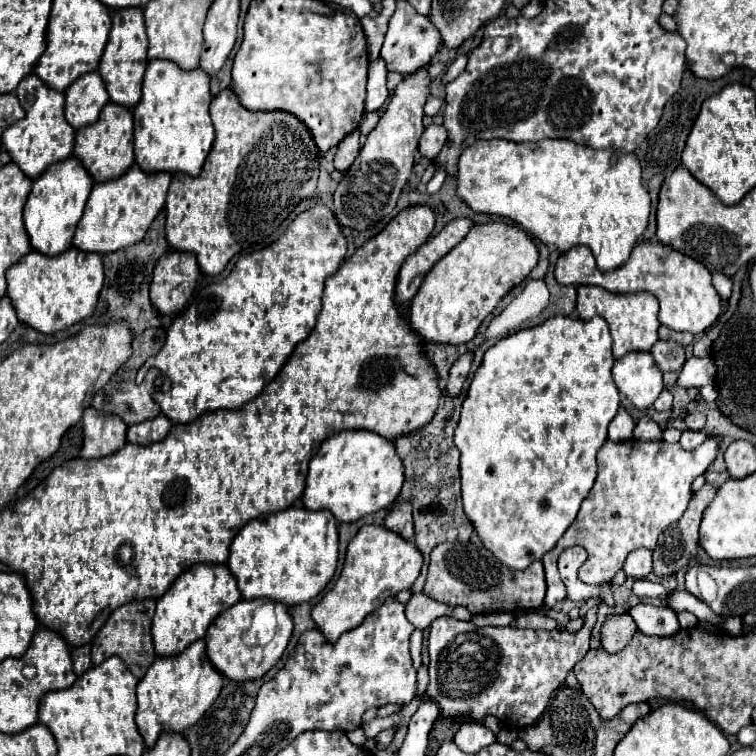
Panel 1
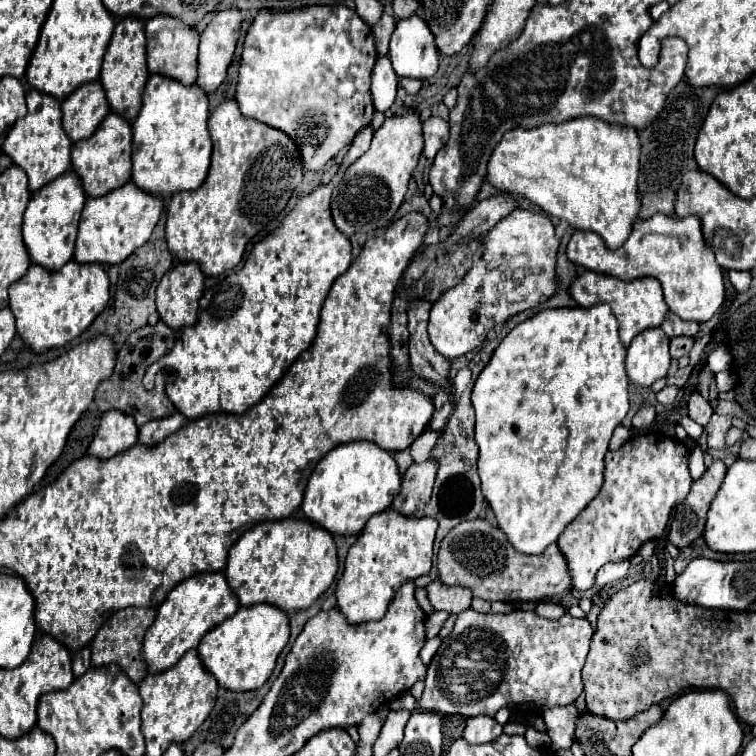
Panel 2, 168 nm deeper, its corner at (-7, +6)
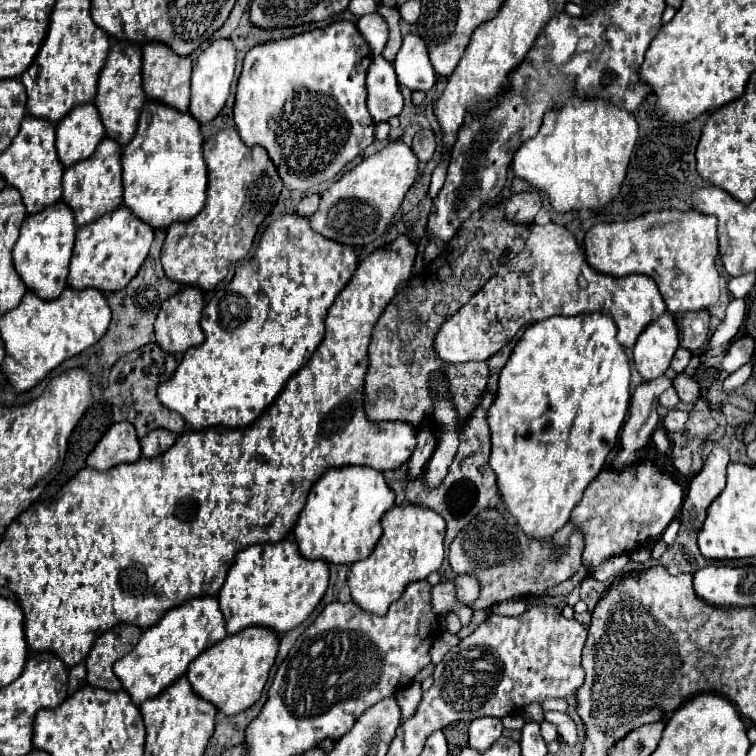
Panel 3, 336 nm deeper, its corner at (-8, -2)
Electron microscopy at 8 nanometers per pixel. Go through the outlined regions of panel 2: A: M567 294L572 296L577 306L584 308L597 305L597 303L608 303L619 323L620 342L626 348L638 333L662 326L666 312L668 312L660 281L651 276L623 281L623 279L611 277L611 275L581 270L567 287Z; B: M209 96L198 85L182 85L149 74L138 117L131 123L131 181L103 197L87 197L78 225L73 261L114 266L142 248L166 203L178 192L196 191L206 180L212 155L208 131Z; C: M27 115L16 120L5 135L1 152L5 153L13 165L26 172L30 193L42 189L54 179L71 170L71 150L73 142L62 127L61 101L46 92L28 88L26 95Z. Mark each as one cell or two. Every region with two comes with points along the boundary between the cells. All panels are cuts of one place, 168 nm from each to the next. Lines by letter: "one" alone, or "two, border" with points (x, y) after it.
A: one
B: two, border (132, 179), (139, 188), (159, 196), (165, 203)
C: one

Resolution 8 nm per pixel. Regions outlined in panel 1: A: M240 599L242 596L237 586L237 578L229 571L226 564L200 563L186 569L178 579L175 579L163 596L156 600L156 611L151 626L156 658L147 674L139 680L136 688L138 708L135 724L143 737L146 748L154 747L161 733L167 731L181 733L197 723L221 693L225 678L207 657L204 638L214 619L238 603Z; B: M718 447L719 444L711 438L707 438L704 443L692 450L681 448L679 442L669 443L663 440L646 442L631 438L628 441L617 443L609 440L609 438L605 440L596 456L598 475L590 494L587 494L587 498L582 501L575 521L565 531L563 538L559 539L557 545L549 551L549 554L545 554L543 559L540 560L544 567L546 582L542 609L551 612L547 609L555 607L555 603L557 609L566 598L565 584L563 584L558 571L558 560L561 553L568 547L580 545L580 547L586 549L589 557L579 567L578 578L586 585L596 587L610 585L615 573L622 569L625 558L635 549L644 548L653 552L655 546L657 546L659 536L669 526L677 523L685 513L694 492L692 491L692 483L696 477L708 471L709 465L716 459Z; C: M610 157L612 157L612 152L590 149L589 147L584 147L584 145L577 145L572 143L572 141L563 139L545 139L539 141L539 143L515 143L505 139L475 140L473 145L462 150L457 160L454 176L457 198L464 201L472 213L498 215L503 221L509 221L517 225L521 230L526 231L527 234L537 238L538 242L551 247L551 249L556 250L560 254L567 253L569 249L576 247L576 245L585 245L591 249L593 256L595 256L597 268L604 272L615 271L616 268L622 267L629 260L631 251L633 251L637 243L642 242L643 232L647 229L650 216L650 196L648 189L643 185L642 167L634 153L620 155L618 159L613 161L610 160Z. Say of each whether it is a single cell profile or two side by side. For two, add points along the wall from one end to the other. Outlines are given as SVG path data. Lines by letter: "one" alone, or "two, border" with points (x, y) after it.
A: two, border (203, 638), (194, 640), (175, 654), (156, 656)
B: one
C: one

